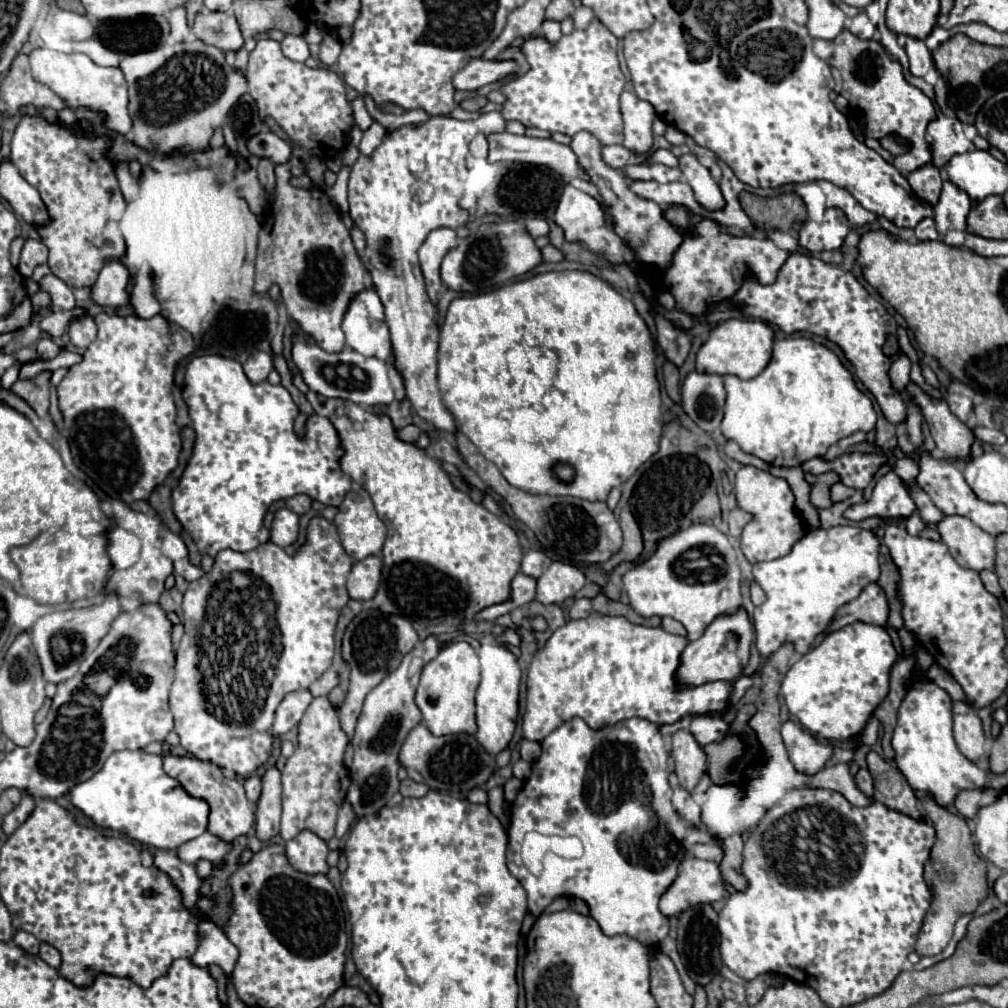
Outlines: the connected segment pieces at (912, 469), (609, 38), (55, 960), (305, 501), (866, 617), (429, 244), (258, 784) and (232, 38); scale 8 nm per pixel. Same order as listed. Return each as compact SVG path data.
M902 457L902 459L896 459L896 463L894 463L892 469L894 469L894 473L896 473L900 479L904 479L904 483L906 483L908 487L916 487L916 471L920 471L916 461L912 461L912 459L908 459L908 457Z
M594 19L588 29L562 35L562 39L556 45L550 45L544 37L528 37L522 51L526 53L526 59L530 63L530 71L514 77L502 87L502 93L506 95L506 103L502 105L504 119L520 121L526 127L538 127L550 133L560 131L570 137L576 135L578 131L590 131L602 145L622 143L624 123L620 115L618 97L624 89L624 75L618 65L616 47L618 47L618 39L598 19Z
M42 943L40 945L40 953L38 953L38 957L40 959L44 959L50 967L60 967L60 953L52 947L52 945L48 945L48 943Z
M294 495L294 497L290 497L290 499L286 501L286 507L288 507L290 511L302 515L302 513L306 513L306 511L310 509L310 503L312 503L312 499L310 499L308 495Z
M878 583L868 585L858 599L842 605L832 621L832 625L826 629L826 633L832 633L844 625L862 621L862 623L870 623L870 625L880 625L884 627L888 623L888 599L884 595L884 591L880 591Z
M436 229L432 231L424 245L420 247L418 251L418 257L420 257L420 267L422 267L422 273L424 273L424 279L426 279L426 291L428 291L428 297L432 299L432 303L436 303L436 295L442 287L442 281L440 281L440 263L444 259L444 255L458 245L458 237L456 237L456 231L454 229Z
M250 775L244 779L244 789L246 789L246 797L256 803L260 799L260 791L262 791L262 779L258 775Z
M228 13L198 15L192 29L198 35L198 39L202 39L204 43L216 45L222 51L236 51L244 43L236 17L228 15Z

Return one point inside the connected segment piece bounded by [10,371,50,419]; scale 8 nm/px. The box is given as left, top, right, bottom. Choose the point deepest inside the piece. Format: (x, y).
(35, 392)

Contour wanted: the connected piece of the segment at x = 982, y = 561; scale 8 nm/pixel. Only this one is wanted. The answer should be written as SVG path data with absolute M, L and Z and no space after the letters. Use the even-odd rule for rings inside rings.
M958 515L944 517L936 529L960 567L972 571L994 569L996 539L986 531L980 531L970 519Z

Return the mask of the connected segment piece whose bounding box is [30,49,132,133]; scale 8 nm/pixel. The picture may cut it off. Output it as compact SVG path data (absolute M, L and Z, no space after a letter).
M34 49L30 53L30 69L32 77L46 87L50 87L58 97L66 101L70 107L90 107L102 111L106 115L106 127L116 133L128 133L132 129L132 119L128 115L128 87L124 73L120 67L102 67L96 65L84 53L56 53L46 49Z

